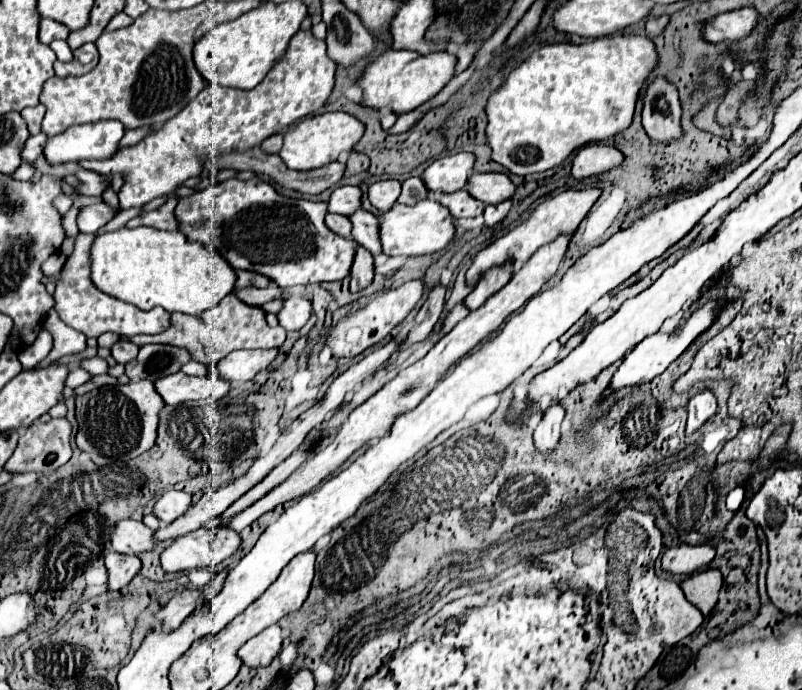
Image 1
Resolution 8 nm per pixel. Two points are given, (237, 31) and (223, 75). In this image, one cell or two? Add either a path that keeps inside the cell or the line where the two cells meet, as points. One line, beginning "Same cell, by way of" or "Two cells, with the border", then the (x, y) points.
Same cell, by way of (238, 70)

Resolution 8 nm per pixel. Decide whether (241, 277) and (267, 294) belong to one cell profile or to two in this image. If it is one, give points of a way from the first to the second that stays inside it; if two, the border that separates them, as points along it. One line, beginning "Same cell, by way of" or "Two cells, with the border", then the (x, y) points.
Two cells, with the border (235, 289), (242, 289), (248, 286), (255, 286), (256, 288), (264, 289), (267, 288), (269, 285), (273, 284)

